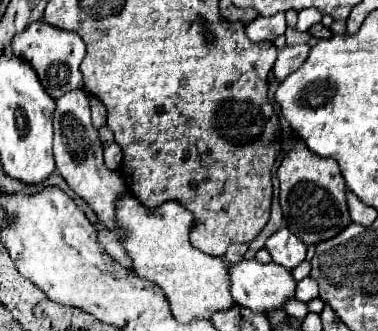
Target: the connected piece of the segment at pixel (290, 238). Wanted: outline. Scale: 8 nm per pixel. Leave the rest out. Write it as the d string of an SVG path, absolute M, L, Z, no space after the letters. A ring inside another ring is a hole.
M280 228L266 240L266 250L272 256L272 262L292 270L296 268L306 256L306 244L300 242L288 228Z

